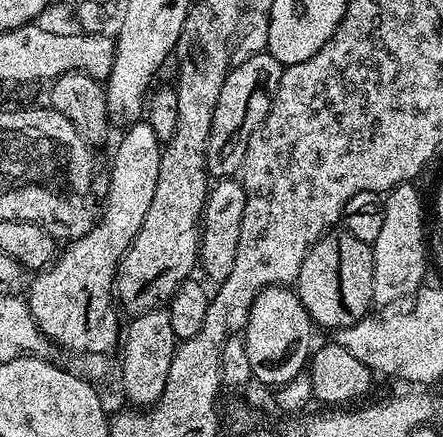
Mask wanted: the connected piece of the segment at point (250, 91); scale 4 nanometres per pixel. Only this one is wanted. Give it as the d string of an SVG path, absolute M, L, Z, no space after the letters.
M269 53L254 55L244 63L234 64L225 77L225 85L221 85L221 97L217 97L215 116L211 125L211 139L207 142L207 173L211 177L231 177L243 166L245 149L249 145L249 137L259 130L260 125L271 108L271 96L274 95L284 64L278 63Z

